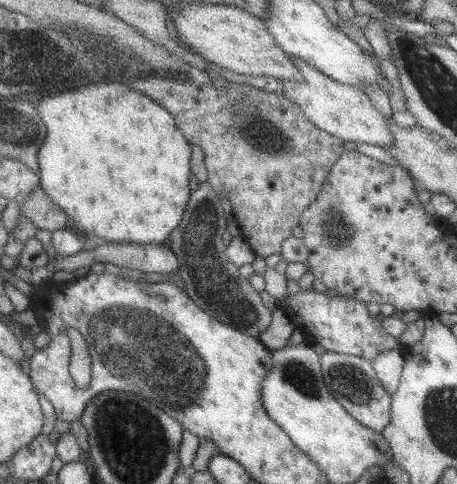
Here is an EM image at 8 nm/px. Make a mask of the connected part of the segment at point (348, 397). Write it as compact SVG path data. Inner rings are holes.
M325 352L321 357L322 375L328 392L356 421L382 432L390 423L392 396L378 380L373 363L358 356Z

